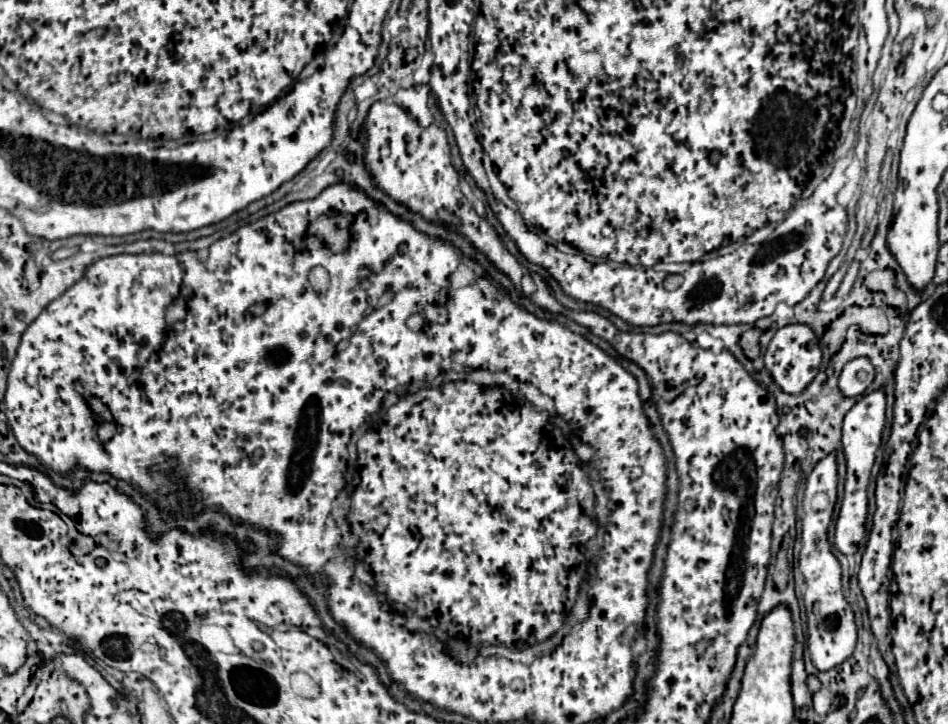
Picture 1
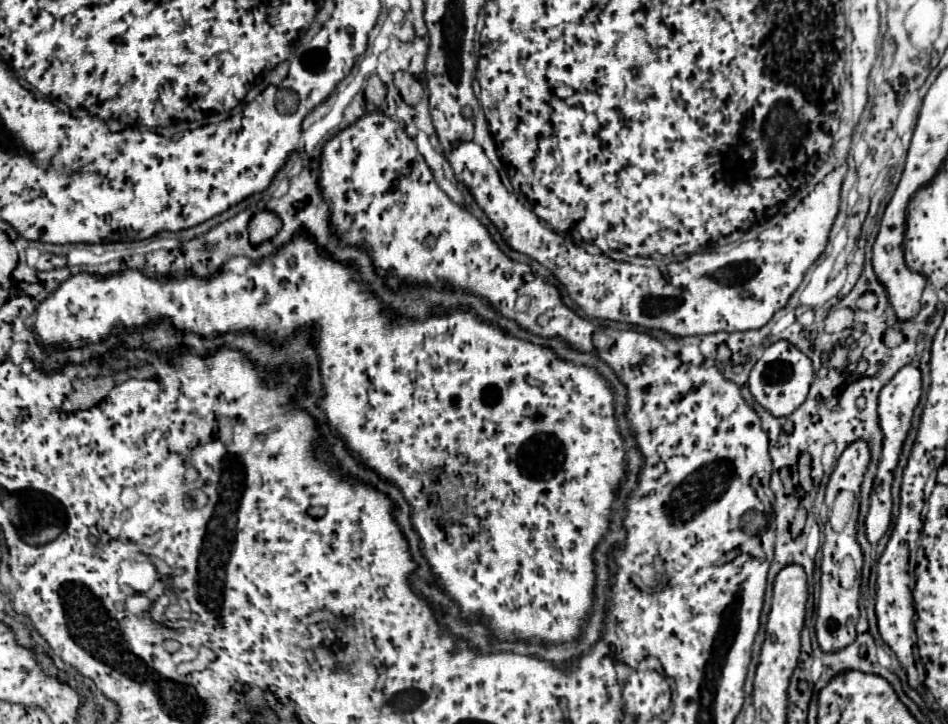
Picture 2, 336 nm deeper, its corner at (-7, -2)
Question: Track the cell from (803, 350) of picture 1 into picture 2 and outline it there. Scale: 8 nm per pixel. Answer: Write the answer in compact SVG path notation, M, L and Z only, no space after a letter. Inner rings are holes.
M779 340L769 348L765 348L763 356L755 362L749 374L749 390L757 404L761 404L767 412L779 418L779 416L789 416L795 408L803 404L813 378L815 378L815 372L813 372L811 360L787 340Z

